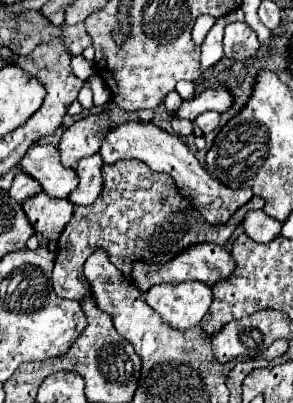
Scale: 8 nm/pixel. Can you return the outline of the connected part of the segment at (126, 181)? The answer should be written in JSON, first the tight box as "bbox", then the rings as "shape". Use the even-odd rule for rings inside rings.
{"bbox":[53,159,265,301],"shape":[[[123,159],[111,165],[103,165],[101,175],[103,191],[99,193],[97,201],[89,207],[75,207],[75,213],[57,243],[53,287],[55,293],[65,299],[83,301],[83,297],[89,295],[91,285],[83,275],[83,265],[87,257],[99,247],[105,249],[111,263],[117,265],[117,269],[127,279],[131,279],[135,261],[143,261],[147,265],[163,265],[187,247],[203,241],[223,247],[245,219],[245,213],[263,209],[265,205],[263,199],[253,197],[243,209],[235,213],[227,225],[207,225],[195,205],[179,193],[173,177],[167,173],[151,171],[147,165],[143,165],[143,161]]]}

